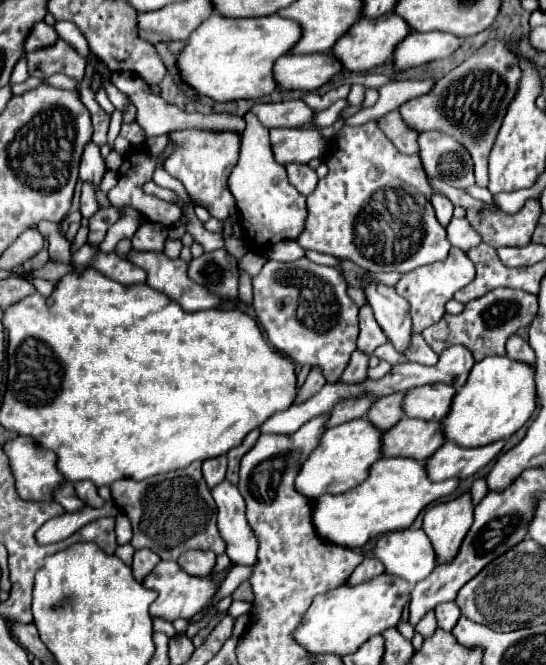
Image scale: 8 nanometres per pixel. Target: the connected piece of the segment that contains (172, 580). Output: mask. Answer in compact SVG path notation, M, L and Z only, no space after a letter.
M161 561L157 563L157 567L145 577L143 581L145 587L155 589L159 593L159 597L153 601L153 605L149 607L149 613L153 619L165 619L165 621L175 621L179 617L189 619L195 613L199 613L207 601L213 597L213 593L217 591L211 583L211 577L191 577L187 575L177 561Z

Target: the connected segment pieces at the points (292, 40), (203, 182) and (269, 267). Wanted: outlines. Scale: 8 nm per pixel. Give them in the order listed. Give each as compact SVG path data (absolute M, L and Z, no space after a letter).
M213 13L187 39L183 53L177 57L177 67L185 83L199 95L215 101L259 99L277 89L273 65L281 55L287 55L301 39L301 25L281 15L229 19Z
M183 129L183 131L173 131L171 139L179 147L165 161L163 165L165 171L177 177L185 185L195 205L205 207L211 217L225 221L229 217L231 207L235 207L235 199L229 191L227 179L239 159L239 135L231 131L211 133L211 131L201 131L201 129Z
M301 257L291 263L269 259L259 271L259 275L253 277L253 307L269 343L277 351L281 351L293 363L309 365L311 369L321 369L327 383L335 383L341 377L351 353L355 351L355 341L359 335L359 307L349 299L347 283L335 267L311 263L307 257Z

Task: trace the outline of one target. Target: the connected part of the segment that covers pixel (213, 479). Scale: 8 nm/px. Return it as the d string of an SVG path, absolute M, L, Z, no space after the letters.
M225 455L203 461L203 477L209 487L215 487L217 483L221 483L225 479L225 471L227 471L227 457Z

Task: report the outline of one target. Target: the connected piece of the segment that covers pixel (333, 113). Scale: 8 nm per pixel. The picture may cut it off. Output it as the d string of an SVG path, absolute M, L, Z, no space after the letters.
M337 101L337 103L333 103L331 107L315 113L315 117L313 117L313 127L319 127L319 129L321 129L321 127L333 125L333 123L339 119L339 113L341 113L343 107L347 107L347 101Z

